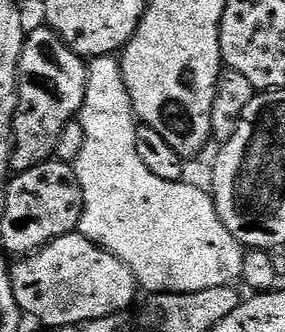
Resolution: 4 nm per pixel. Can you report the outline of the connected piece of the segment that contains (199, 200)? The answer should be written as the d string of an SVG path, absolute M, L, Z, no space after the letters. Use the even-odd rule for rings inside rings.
M117 55L96 56L89 61L80 123L84 126L84 146L73 165L84 194L84 210L77 231L120 258L124 266L134 271L139 289L146 291L147 288L147 293L199 292L237 285L242 279L246 252L228 226L224 226L213 195L207 189L205 192L182 180L156 178L156 174L140 162L140 154L136 150L138 124L128 86L124 84L122 61Z

